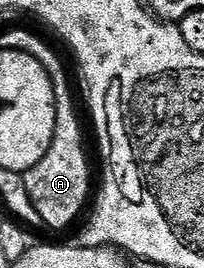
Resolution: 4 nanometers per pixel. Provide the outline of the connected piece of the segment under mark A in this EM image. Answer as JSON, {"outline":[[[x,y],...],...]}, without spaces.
{"outline":[[[56,103],[56,124],[50,149],[38,165],[23,172],[26,193],[38,213],[41,224],[60,231],[68,227],[80,215],[88,199],[88,186],[92,183],[92,171],[88,168],[88,155],[84,152],[84,131],[80,128],[78,111],[68,111],[64,103]]]}

